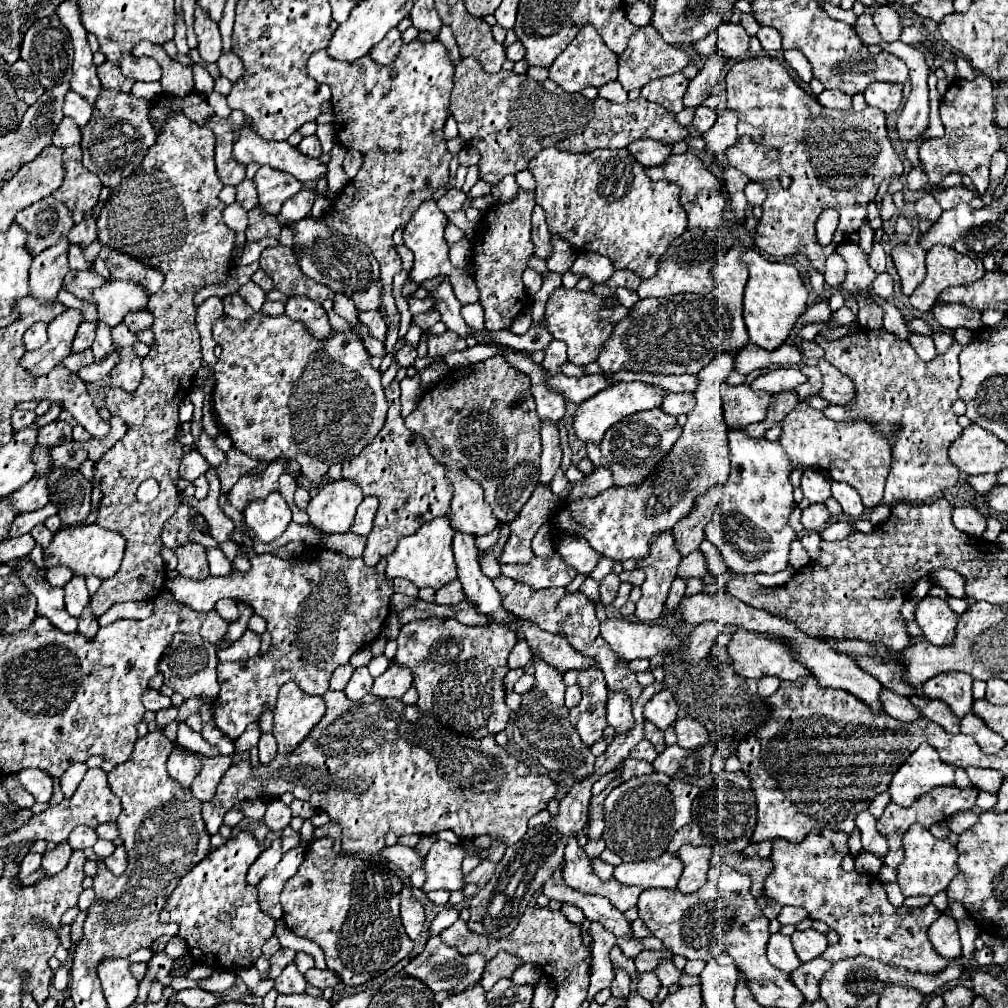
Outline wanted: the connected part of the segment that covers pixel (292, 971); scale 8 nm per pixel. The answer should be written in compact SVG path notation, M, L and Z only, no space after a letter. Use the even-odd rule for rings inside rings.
M288 964L284 972L274 980L274 988L278 994L302 994L306 988L304 974L298 972L296 964Z

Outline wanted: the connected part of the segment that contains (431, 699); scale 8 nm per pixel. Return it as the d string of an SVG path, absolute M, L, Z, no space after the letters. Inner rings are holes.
M454 618L446 620L416 620L400 628L398 634L398 652L394 662L400 662L408 666L414 674L414 688L418 690L418 708L428 714L438 718L444 726L450 726L456 732L462 732L466 736L488 736L488 734L498 734L506 728L510 708L504 704L504 676L508 672L508 654L518 642L516 634L500 624L488 624L488 626L464 626Z

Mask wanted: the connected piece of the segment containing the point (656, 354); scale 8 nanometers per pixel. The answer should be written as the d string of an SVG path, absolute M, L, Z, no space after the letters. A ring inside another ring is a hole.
M738 244L726 252L712 268L714 290L706 296L676 294L672 298L640 300L632 312L620 320L612 338L602 346L598 364L604 372L646 370L652 374L698 374L722 350L740 350L748 342L748 330L742 320L742 294L748 280L748 268L740 256L746 246ZM720 322L720 332L718 332Z

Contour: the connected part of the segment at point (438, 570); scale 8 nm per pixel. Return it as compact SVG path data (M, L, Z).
M440 516L432 520L432 524L424 524L422 528L418 528L414 534L400 538L396 550L386 558L388 560L386 576L390 580L406 578L414 582L418 588L430 586L434 590L440 590L444 584L456 578L456 562L452 556L452 536L454 536L454 530L450 526L448 516Z

